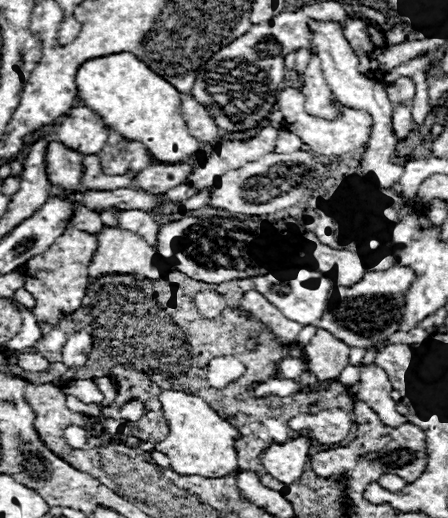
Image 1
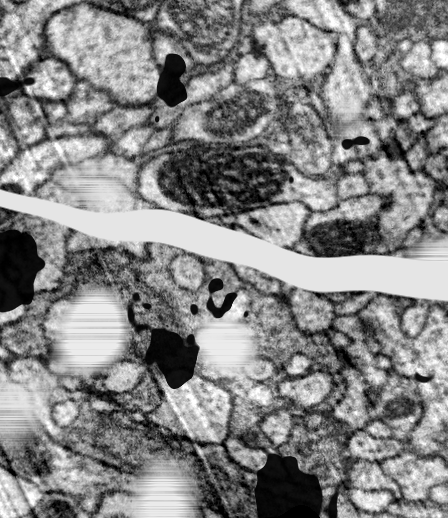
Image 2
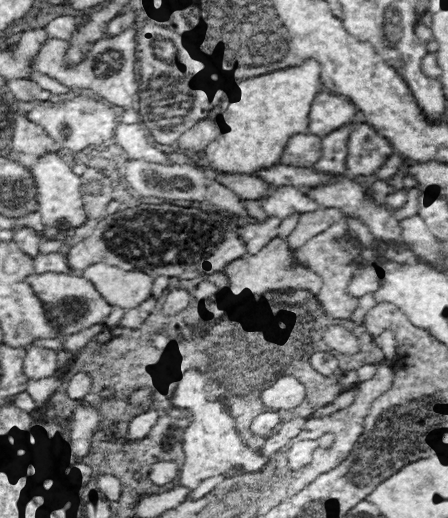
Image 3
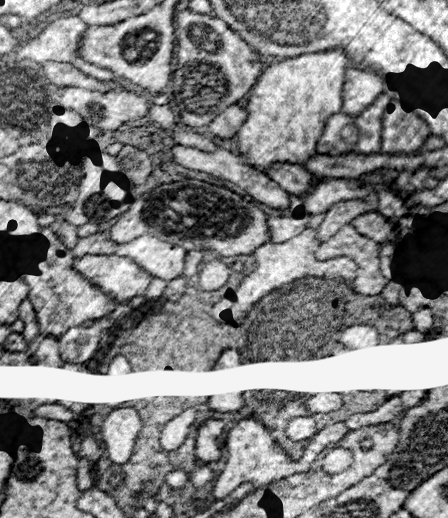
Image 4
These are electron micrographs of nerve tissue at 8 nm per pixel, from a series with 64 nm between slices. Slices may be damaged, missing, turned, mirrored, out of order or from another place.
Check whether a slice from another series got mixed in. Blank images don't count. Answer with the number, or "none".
none

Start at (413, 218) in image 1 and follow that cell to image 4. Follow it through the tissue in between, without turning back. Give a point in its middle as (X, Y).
(62, 299)

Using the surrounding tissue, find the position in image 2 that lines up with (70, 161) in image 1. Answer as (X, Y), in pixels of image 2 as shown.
(39, 114)

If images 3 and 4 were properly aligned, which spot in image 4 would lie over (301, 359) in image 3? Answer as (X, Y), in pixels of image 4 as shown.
(340, 332)

